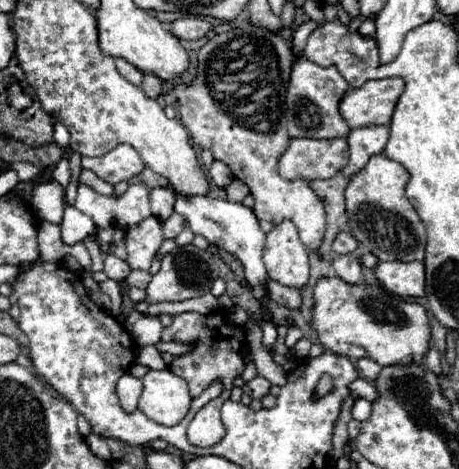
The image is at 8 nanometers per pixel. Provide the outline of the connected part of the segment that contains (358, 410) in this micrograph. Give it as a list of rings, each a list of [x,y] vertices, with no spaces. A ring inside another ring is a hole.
[[[356,399],[352,405],[352,417],[356,421],[366,421],[370,417],[370,401],[366,399]]]

